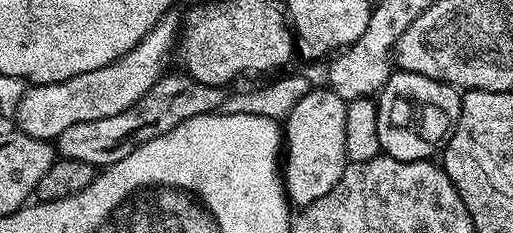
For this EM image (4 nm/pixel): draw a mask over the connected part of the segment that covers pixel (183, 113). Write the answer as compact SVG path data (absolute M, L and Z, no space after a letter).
M178 70L177 73L166 74L139 98L127 110L119 114L111 114L111 118L99 118L91 122L75 122L75 126L67 126L63 134L55 141L55 152L62 160L87 162L95 170L108 168L110 164L119 162L131 154L143 142L151 142L151 138L159 138L159 134L167 134L179 122L187 118L205 116L216 112L227 95L224 87L216 88L210 84L200 84L194 76Z

